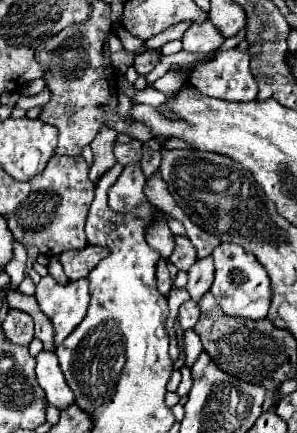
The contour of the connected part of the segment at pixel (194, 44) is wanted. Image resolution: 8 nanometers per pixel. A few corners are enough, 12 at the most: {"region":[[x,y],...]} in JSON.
{"region":[[207,20],[191,24],[183,36],[183,50],[213,52],[223,34]]}

